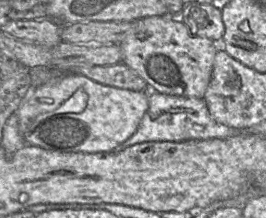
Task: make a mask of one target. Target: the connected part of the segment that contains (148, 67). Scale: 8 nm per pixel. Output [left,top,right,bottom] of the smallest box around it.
[119,16,217,99]

